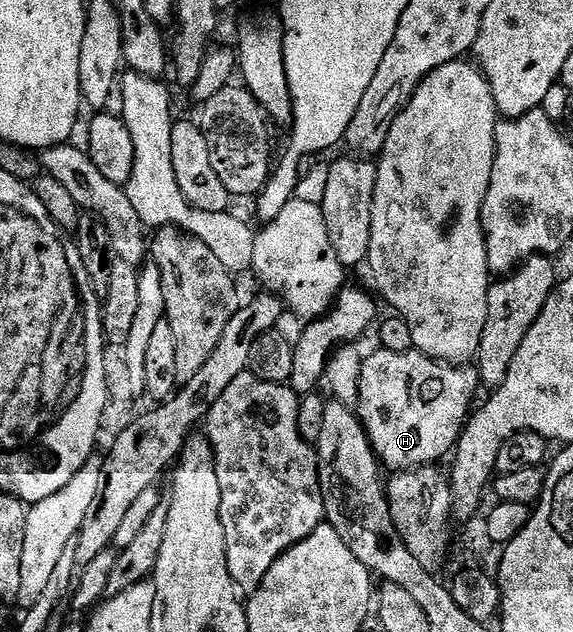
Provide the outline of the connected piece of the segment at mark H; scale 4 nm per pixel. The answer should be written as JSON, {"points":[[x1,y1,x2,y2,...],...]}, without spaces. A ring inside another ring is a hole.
{"points":[[380,347,372,356,368,355,364,359,357,415,363,422,363,429,367,432,375,455,386,467,388,464,391,470,406,470,431,466,439,462,435,460,442,456,452,455,473,411,478,388,481,388,478,367,452,366,433,360,422,352,390,352]]}

